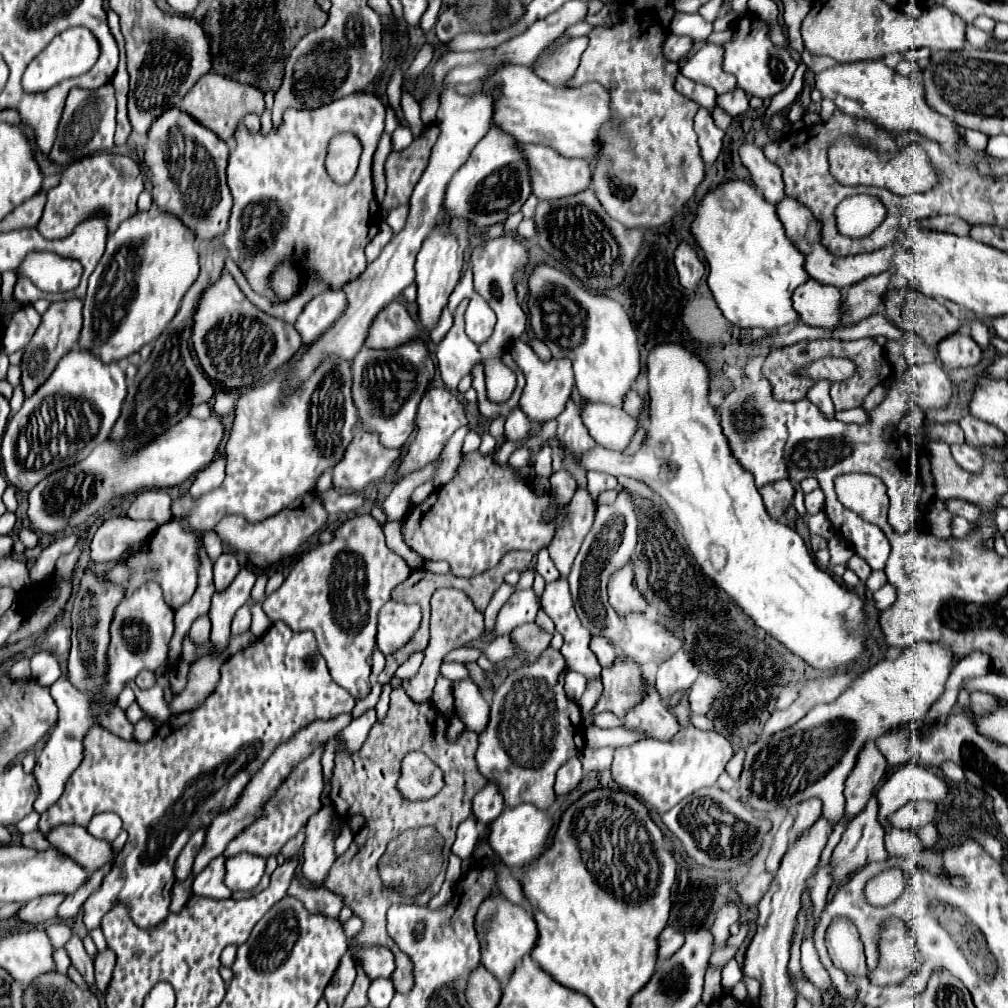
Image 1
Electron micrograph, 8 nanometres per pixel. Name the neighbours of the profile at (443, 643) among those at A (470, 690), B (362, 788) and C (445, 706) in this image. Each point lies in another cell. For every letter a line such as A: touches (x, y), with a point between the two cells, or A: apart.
A: apart
B: touches (405, 692)
C: touches (434, 685)

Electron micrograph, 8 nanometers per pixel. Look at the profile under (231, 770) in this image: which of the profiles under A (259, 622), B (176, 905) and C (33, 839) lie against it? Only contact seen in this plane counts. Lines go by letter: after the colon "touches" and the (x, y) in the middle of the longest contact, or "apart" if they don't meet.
A: touches (265, 631)
B: touches (170, 896)
C: touches (41, 832)

